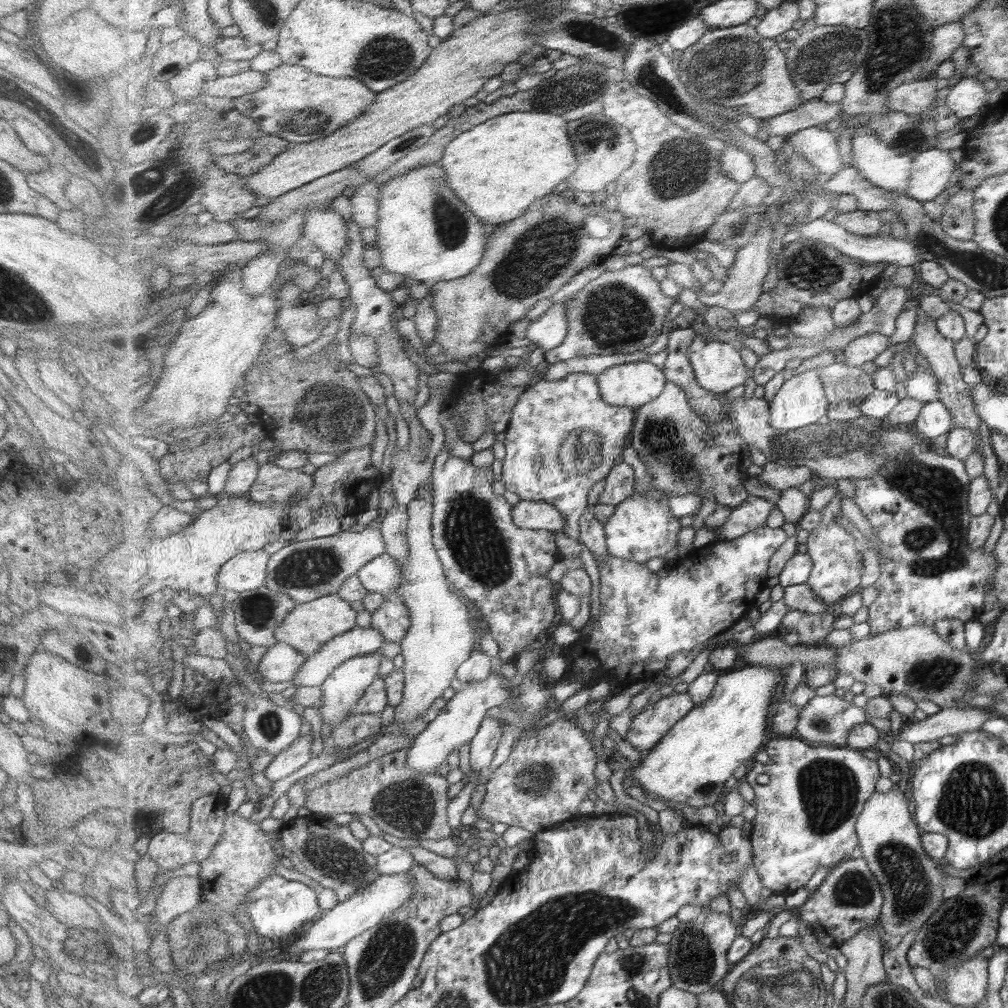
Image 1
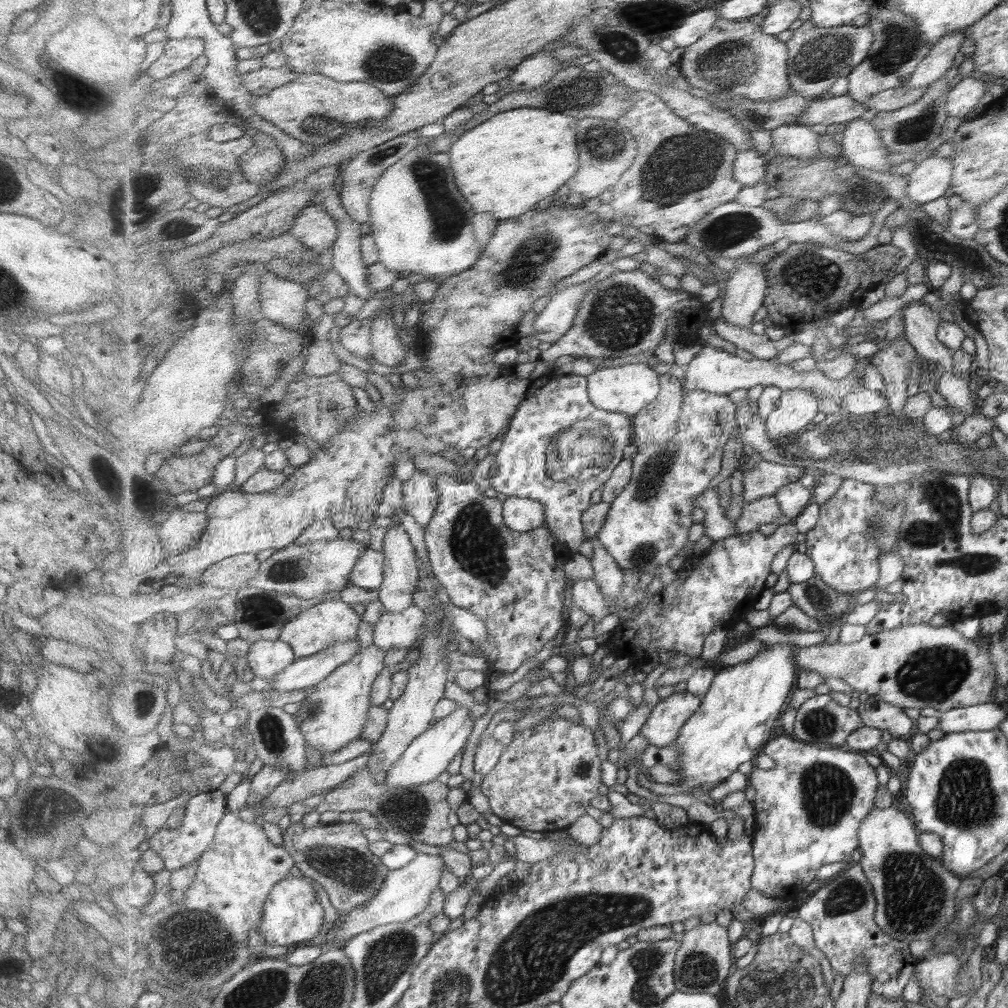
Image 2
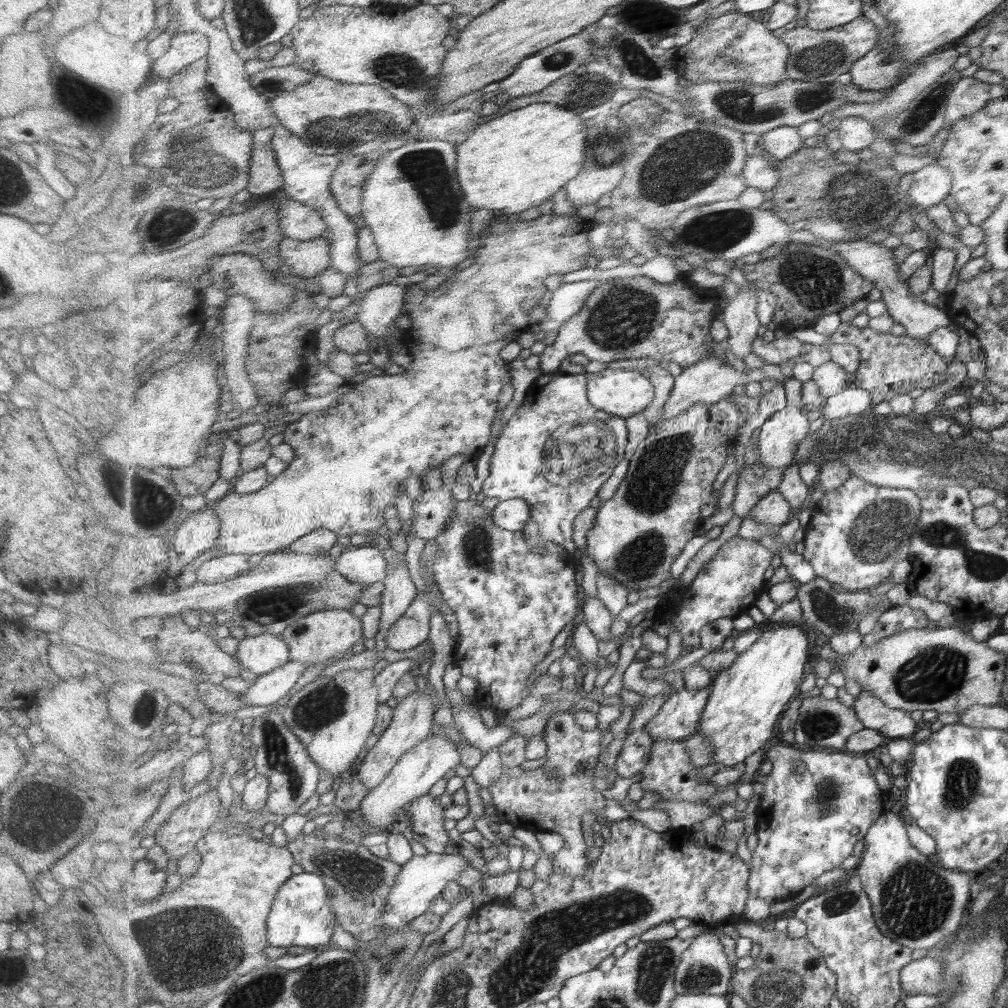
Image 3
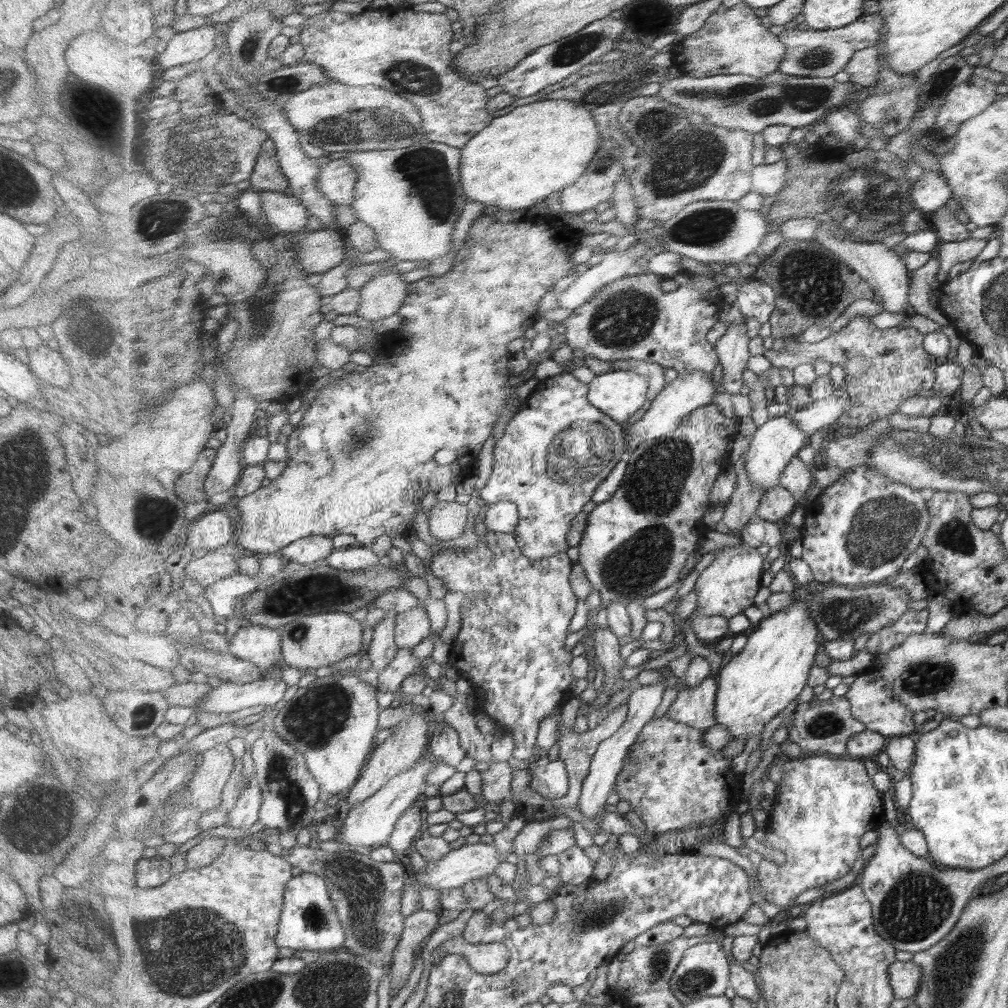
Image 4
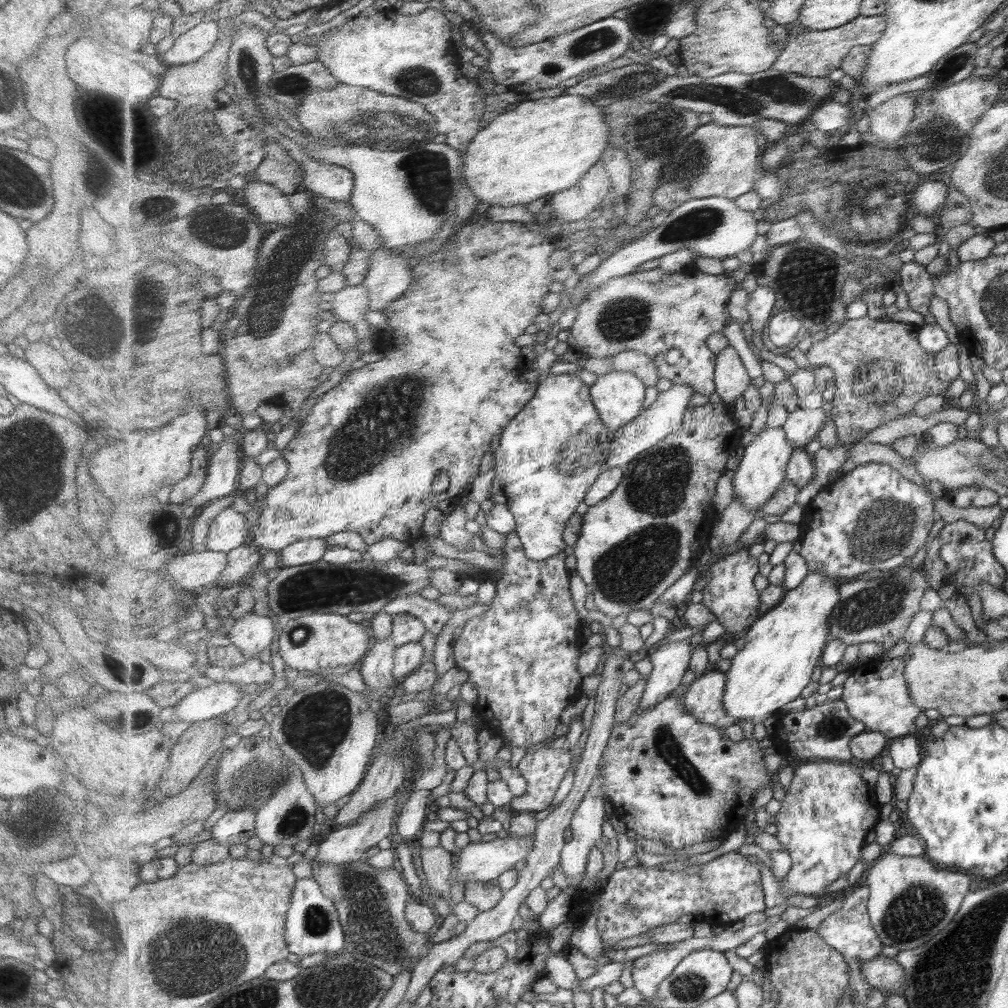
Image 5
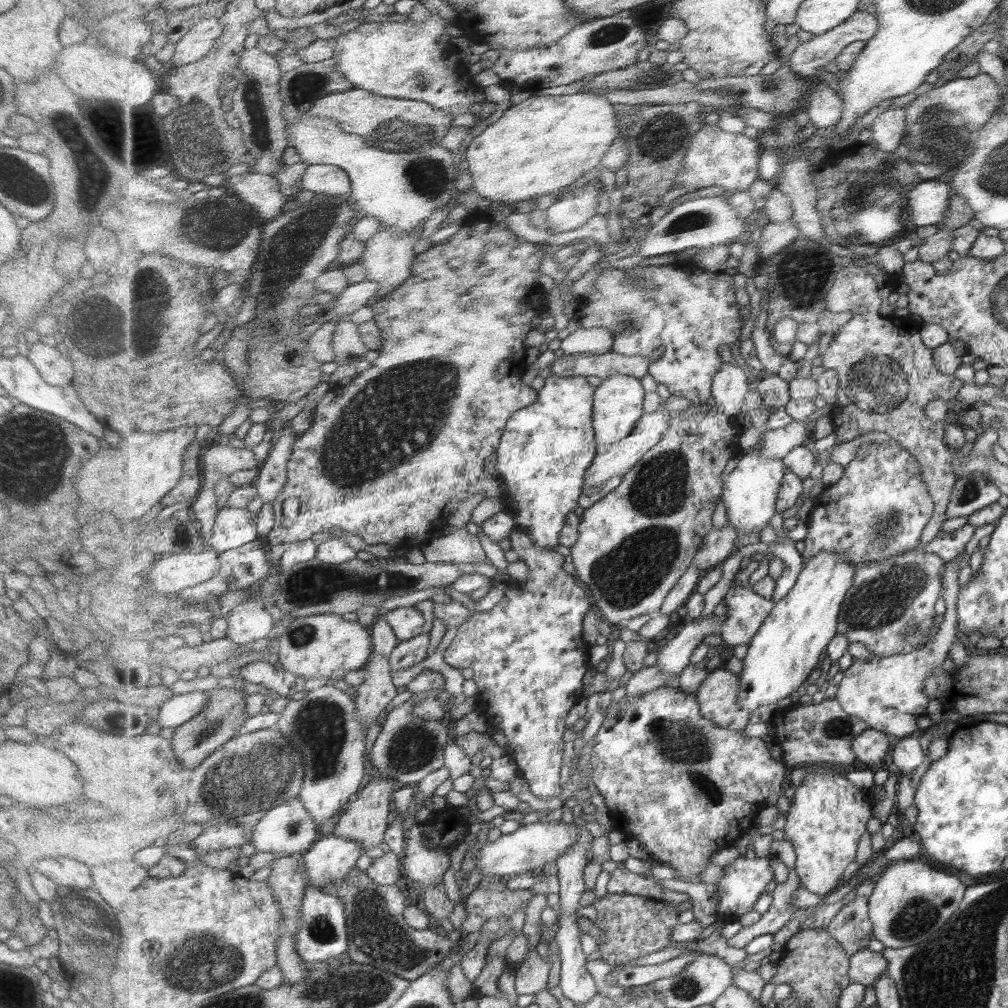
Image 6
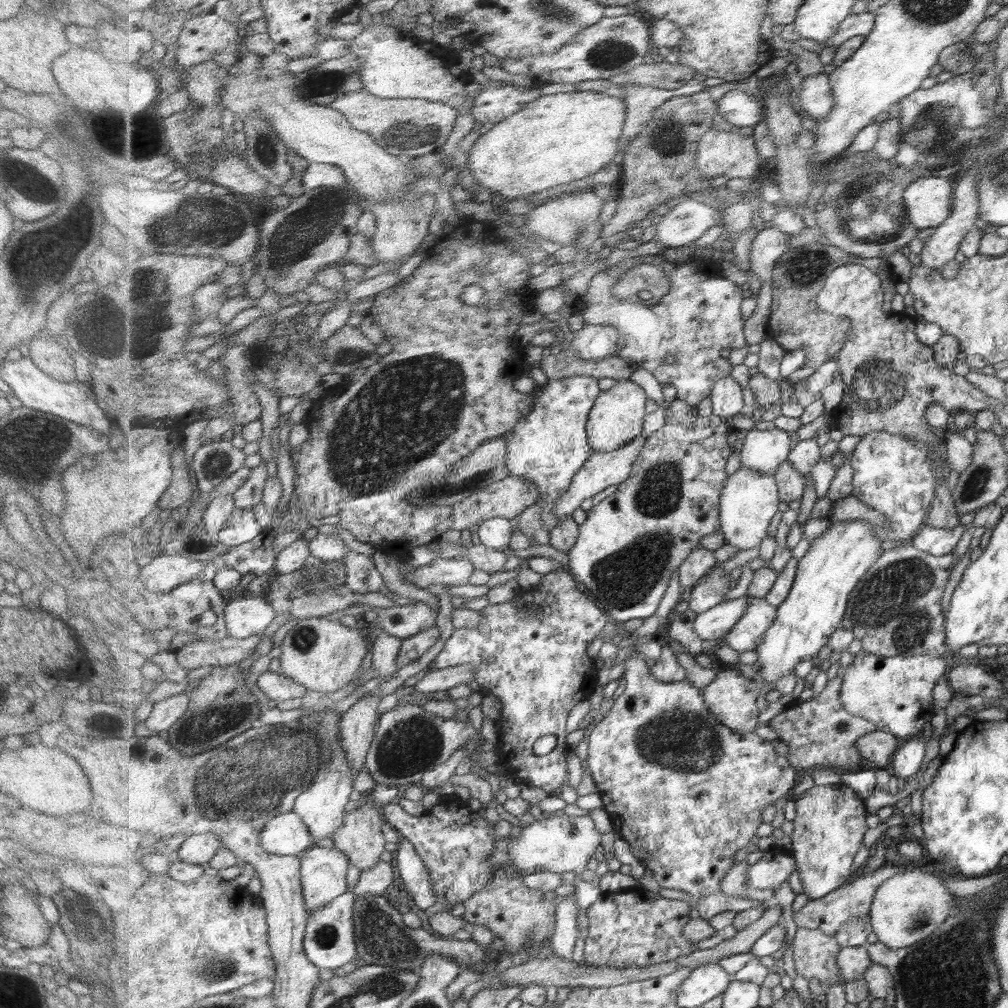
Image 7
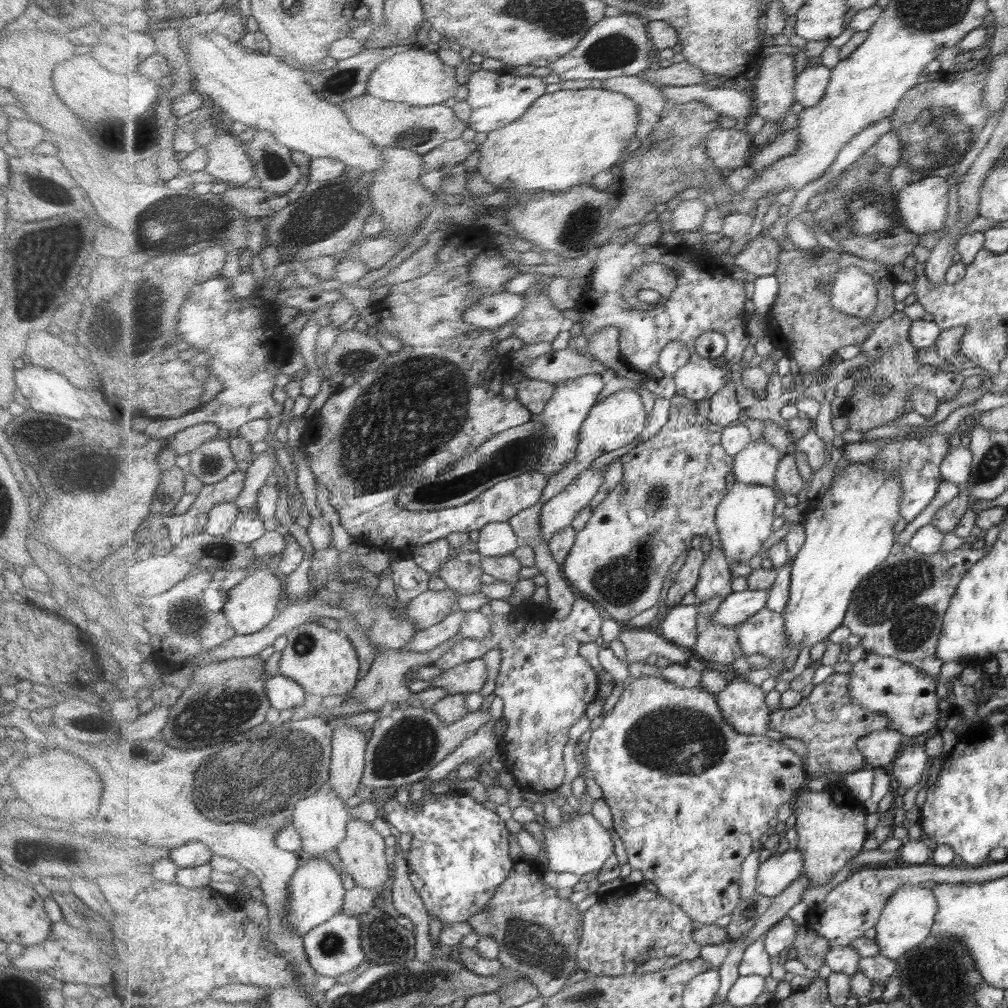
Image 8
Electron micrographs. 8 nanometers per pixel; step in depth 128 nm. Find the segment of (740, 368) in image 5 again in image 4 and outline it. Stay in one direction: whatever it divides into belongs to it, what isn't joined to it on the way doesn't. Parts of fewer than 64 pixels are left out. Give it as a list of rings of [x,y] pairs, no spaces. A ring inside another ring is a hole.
[[[739,321],[737,325],[729,325],[725,336],[717,342],[716,352],[718,353],[722,367],[722,380],[720,387],[728,394],[741,394],[745,380],[743,370],[747,369],[747,362],[751,358],[747,336],[747,322]]]

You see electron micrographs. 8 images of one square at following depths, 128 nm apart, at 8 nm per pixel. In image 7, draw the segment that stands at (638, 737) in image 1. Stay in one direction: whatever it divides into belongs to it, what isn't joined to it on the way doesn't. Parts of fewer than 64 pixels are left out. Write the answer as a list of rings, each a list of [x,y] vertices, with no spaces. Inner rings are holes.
[[[718,669],[716,680],[702,690],[704,701],[707,701],[709,711],[720,721],[720,724],[731,728],[737,733],[751,733],[757,730],[759,725],[759,708],[757,708],[757,698],[759,698],[760,684],[755,679],[745,678],[735,669]]]

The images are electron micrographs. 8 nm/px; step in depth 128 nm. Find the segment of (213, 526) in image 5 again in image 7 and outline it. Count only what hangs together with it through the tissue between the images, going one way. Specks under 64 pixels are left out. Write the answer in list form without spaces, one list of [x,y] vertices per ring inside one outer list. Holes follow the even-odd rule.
[[[251,507],[249,509],[237,508],[229,517],[229,522],[225,527],[215,534],[218,542],[236,547],[255,540],[263,532],[262,528],[263,526],[255,520],[255,512]]]

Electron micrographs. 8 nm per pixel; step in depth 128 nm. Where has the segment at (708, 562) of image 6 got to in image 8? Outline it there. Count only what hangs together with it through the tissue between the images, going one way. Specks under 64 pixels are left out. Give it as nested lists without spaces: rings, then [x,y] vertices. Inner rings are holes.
[[[691,549],[688,552],[684,565],[679,570],[676,579],[668,590],[662,613],[673,606],[679,605],[685,594],[695,590],[705,560],[707,560],[707,553],[703,552],[703,550]]]

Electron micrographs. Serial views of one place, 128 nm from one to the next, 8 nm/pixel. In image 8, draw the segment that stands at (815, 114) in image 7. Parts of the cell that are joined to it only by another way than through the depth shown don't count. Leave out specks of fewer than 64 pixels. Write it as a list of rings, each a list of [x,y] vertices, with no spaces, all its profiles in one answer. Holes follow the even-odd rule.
[[[823,64],[806,67],[797,76],[796,100],[805,108],[817,106],[825,94],[832,77],[832,68]]]

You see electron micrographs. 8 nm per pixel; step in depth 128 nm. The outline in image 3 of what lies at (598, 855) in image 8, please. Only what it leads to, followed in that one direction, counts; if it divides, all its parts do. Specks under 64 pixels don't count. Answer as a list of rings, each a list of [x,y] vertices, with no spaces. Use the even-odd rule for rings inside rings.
[[[428,852],[422,856],[412,856],[412,859],[402,866],[400,874],[397,875],[397,883],[393,885],[393,890],[389,891],[388,908],[384,914],[384,922],[388,928],[404,928],[415,918],[431,911],[435,898],[443,894],[451,881],[459,878],[467,863],[469,861],[459,854]]]

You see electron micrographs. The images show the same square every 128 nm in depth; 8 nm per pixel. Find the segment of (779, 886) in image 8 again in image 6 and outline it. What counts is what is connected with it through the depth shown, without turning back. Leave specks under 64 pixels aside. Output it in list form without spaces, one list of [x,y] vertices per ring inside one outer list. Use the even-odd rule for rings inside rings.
[[[739,855],[724,868],[725,875],[717,882],[718,916],[724,922],[733,922],[755,910],[765,886],[774,880],[773,870],[769,856],[746,858],[745,855]]]

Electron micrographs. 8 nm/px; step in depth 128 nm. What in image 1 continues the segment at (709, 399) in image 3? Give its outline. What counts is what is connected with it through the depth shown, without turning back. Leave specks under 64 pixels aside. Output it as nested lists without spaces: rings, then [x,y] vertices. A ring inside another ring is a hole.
[[[707,341],[700,351],[692,351],[690,362],[703,388],[712,393],[726,393],[752,378],[753,368],[747,369],[741,352],[733,343]],[[833,363],[819,370],[827,394],[839,403],[850,403],[859,407],[861,402],[876,390],[873,375],[861,367]]]

